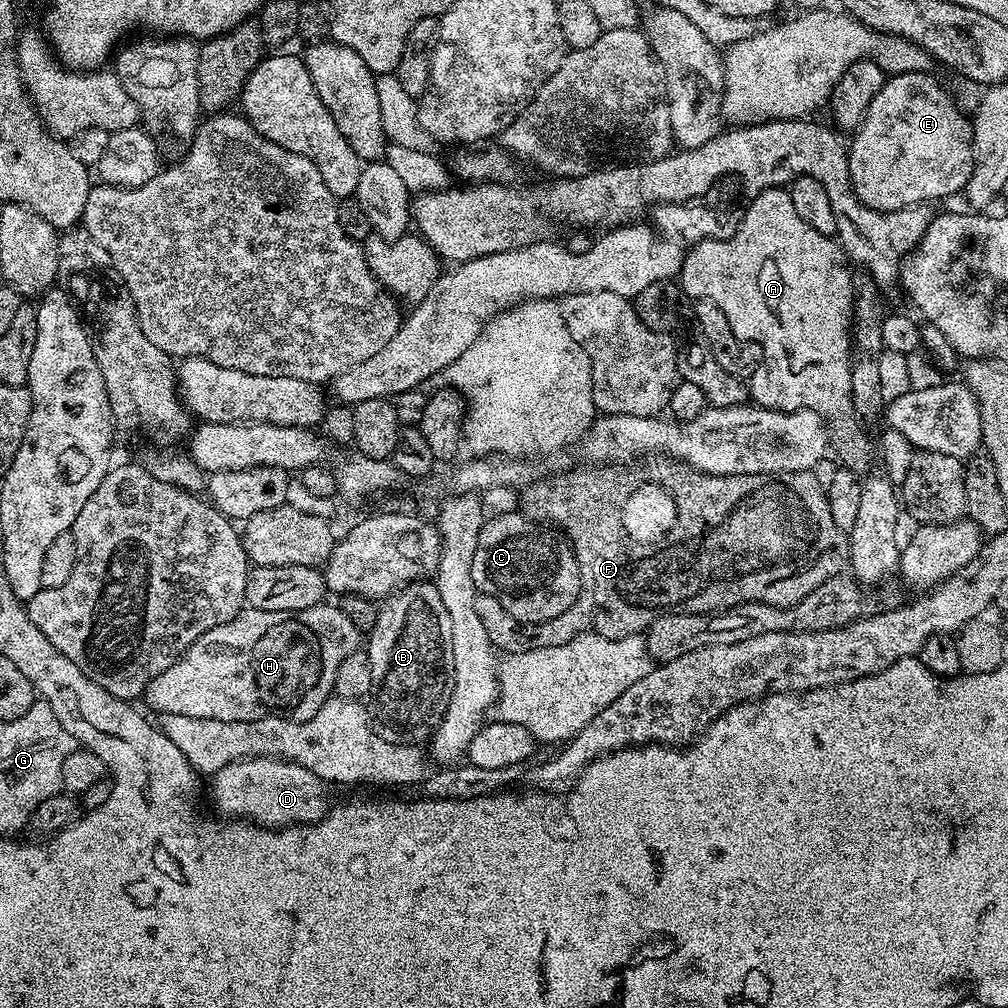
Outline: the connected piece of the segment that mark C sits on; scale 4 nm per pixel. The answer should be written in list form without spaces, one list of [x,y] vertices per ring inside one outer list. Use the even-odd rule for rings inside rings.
[[[513,510],[501,516],[485,519],[478,534],[478,550],[474,550],[474,586],[477,593],[493,596],[519,624],[541,624],[550,618],[558,618],[574,602],[580,593],[580,567],[572,545],[563,535],[547,532],[547,527],[528,519],[523,512]]]

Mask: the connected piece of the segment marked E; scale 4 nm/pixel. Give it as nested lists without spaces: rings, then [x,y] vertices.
[[[901,72],[892,74],[885,79],[884,85],[878,90],[878,94],[874,94],[874,102],[870,102],[870,106],[866,110],[864,120],[859,128],[856,129],[850,140],[848,148],[848,161],[850,162],[850,178],[852,179],[852,189],[856,192],[861,204],[865,204],[867,208],[873,208],[879,212],[893,212],[899,208],[909,208],[911,204],[923,204],[925,202],[933,202],[932,200],[940,200],[943,196],[952,196],[963,193],[964,187],[968,185],[968,179],[972,173],[974,166],[974,154],[972,153],[972,121],[966,115],[960,113],[958,105],[952,101],[952,96],[944,88],[935,88],[932,85],[931,75],[928,72]]]

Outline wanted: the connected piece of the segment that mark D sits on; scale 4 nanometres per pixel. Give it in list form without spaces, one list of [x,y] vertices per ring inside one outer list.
[[[251,756],[248,760],[239,760],[233,764],[222,766],[222,770],[218,770],[212,777],[212,804],[217,808],[219,815],[224,818],[247,818],[249,821],[255,822],[262,828],[287,828],[298,824],[316,824],[322,817],[328,813],[330,801],[328,801],[329,785],[325,781],[318,778],[318,774],[314,774],[310,770],[306,770],[306,766],[298,766],[293,760],[277,760],[274,756]]]

